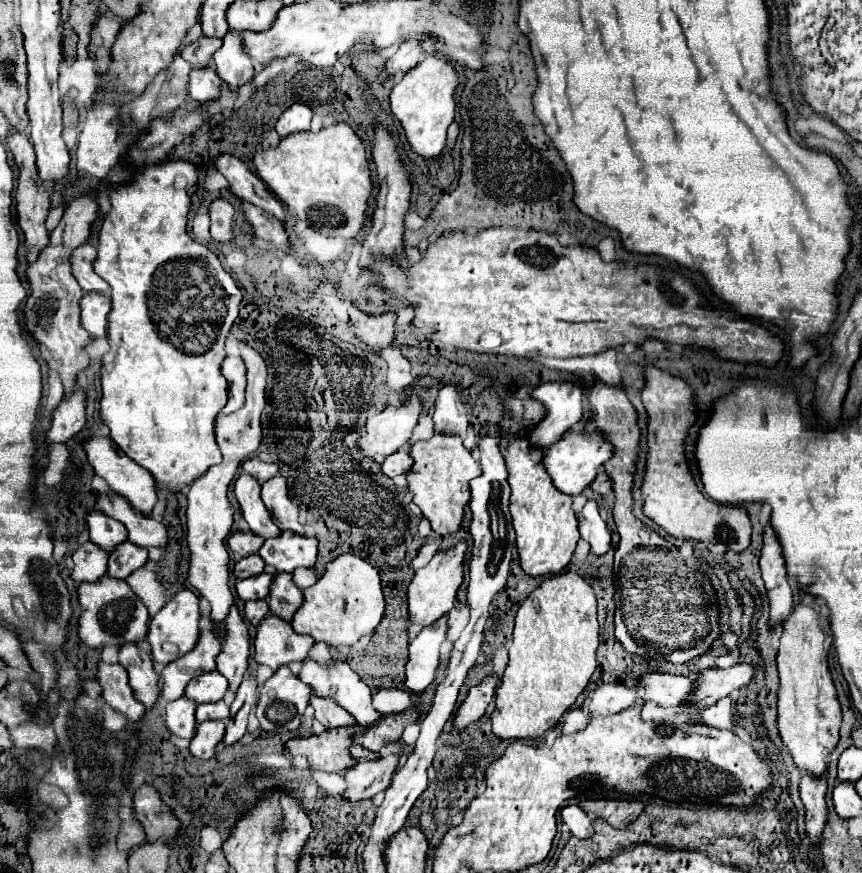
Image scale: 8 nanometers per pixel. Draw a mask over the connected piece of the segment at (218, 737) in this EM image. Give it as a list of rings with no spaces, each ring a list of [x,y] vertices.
[[[223,720],[201,722],[195,730],[195,736],[191,738],[189,752],[199,760],[209,760],[215,754],[217,744],[223,740],[223,734],[225,734],[225,722]]]

